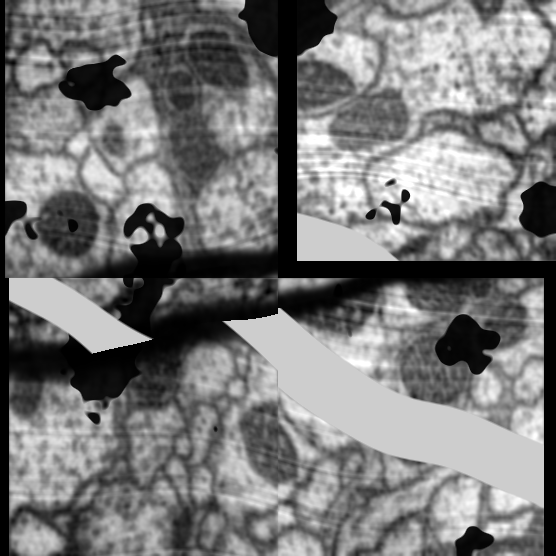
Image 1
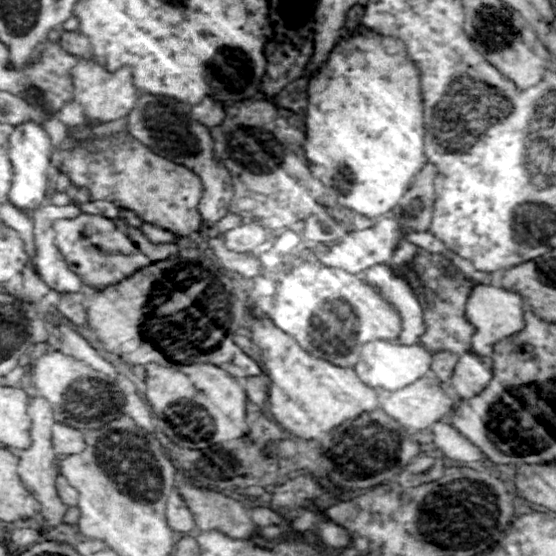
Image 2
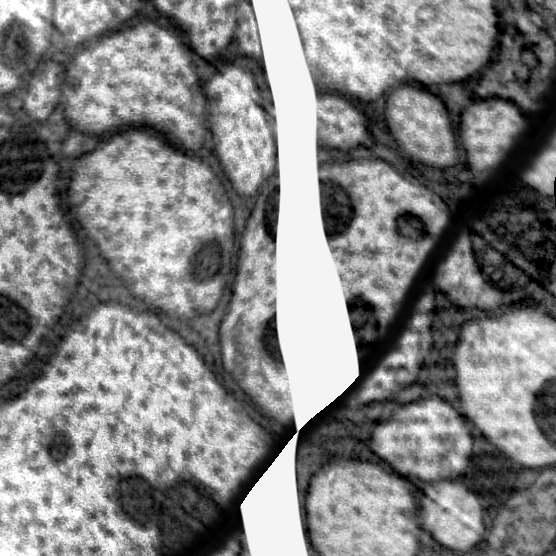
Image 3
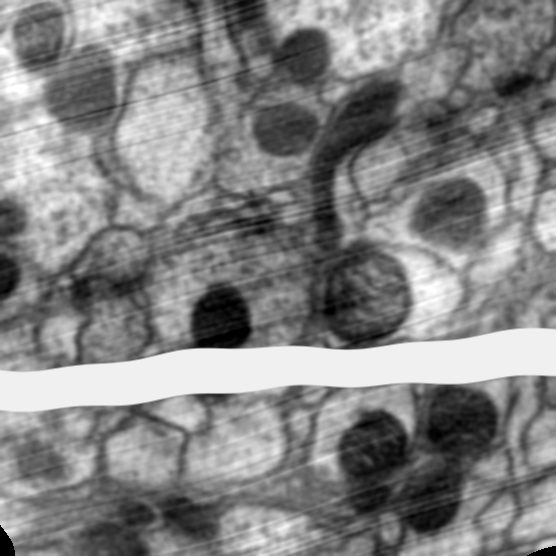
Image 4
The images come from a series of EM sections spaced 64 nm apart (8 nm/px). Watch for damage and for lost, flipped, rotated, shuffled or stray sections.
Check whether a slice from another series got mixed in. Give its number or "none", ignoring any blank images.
3

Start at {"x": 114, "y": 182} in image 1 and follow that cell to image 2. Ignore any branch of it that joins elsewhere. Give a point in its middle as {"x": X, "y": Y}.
{"x": 382, "y": 364}

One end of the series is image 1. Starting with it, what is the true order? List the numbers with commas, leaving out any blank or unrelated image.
1, 4, 2

